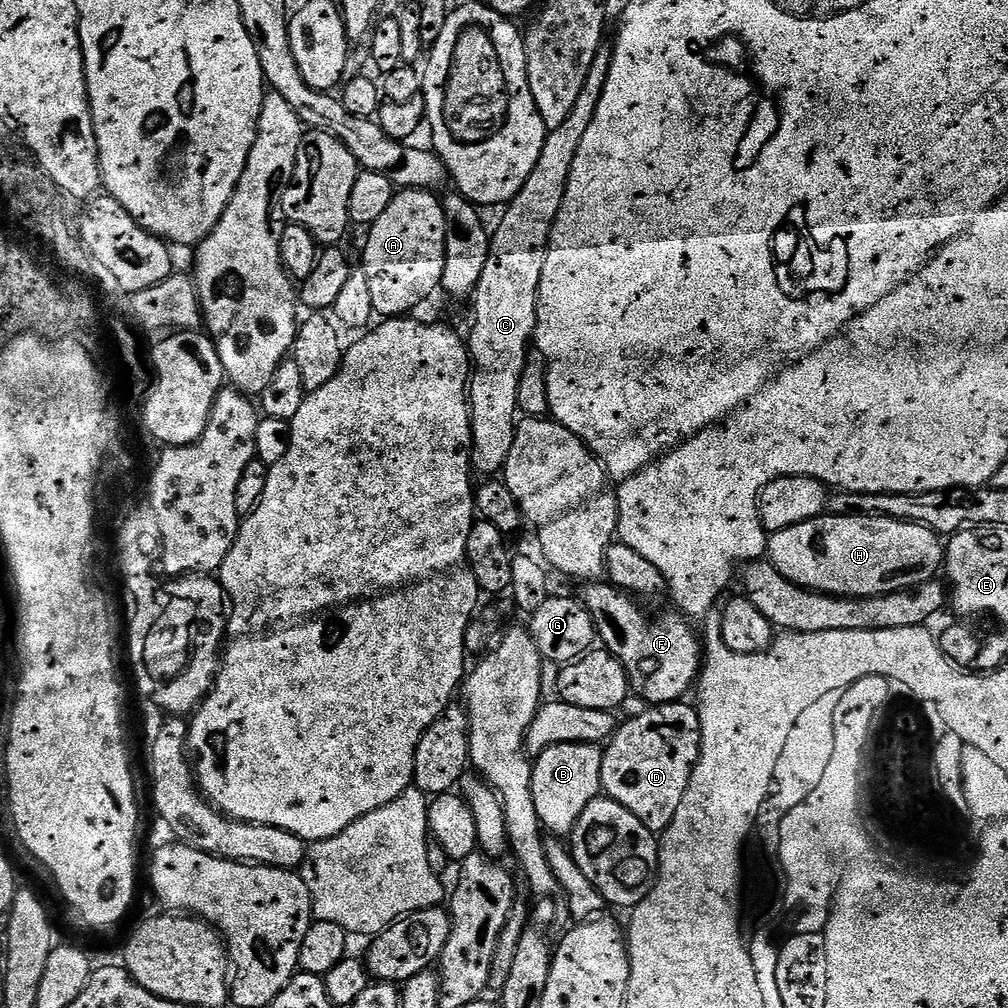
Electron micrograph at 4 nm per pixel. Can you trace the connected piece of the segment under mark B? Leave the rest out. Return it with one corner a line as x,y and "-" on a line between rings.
559,744
546,749
541,756
535,757
532,765
532,797
534,810
538,810
538,818
545,833
556,838
571,837
582,810
586,810
586,806
590,806
590,802
601,795
603,761
604,748
598,744

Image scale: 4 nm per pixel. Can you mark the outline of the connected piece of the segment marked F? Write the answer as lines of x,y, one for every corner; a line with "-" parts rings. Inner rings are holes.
592,582
585,588
588,589
585,590
584,596
582,595
582,603
594,622
599,643
610,655
618,658
618,662
622,662
622,666
628,671
631,691
635,695
641,696
652,706
683,701
687,697
684,695
691,688
693,691
694,685
699,681
700,670
704,663
702,643
700,644
699,638
696,637
695,630
688,625
691,623
675,611
673,611
674,613
668,612
665,616
658,617
657,620
651,620
636,605
639,603
629,593
619,588
613,588
608,582

